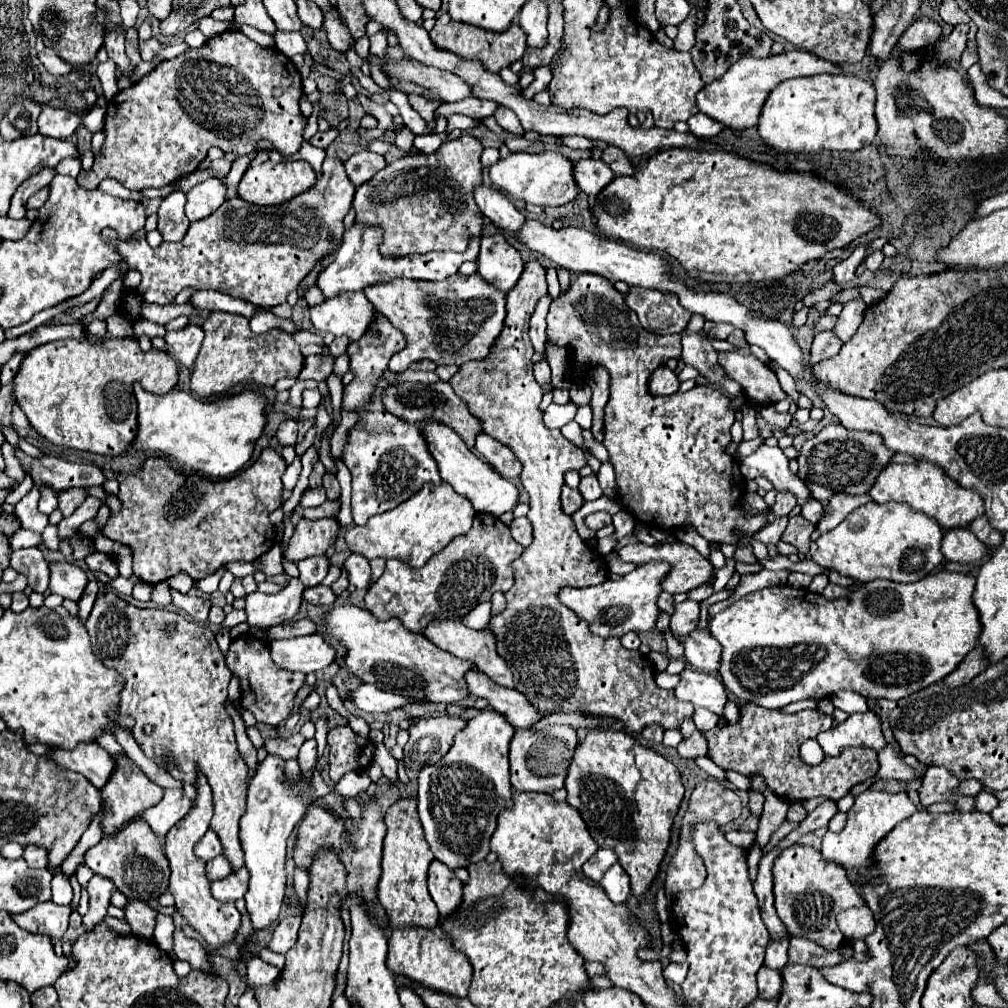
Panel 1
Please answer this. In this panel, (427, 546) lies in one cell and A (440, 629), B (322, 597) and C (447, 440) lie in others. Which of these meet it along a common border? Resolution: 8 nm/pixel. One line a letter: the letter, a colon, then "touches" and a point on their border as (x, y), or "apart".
A: apart
B: apart
C: touches (460, 495)

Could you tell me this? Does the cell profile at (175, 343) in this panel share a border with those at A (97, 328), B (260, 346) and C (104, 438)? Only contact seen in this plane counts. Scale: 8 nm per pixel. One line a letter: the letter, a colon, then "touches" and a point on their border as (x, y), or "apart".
A: apart
B: touches (199, 347)
C: touches (171, 356)

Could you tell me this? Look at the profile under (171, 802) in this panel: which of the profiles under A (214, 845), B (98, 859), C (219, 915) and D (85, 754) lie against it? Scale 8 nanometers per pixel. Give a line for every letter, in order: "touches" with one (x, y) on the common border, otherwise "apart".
A: apart
B: touches (151, 829)
C: touches (177, 822)
D: apart

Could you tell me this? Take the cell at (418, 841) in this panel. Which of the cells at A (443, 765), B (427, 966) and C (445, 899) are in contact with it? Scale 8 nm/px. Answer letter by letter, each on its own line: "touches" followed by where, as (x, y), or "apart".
A: touches (423, 830)
B: touches (416, 926)
C: touches (429, 891)

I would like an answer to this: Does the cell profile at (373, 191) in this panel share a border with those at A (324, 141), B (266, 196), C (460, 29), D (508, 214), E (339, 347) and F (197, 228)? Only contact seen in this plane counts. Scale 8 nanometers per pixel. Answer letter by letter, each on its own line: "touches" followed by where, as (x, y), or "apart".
A: apart
B: apart
C: apart
D: touches (474, 200)
E: apart
F: touches (353, 197)

